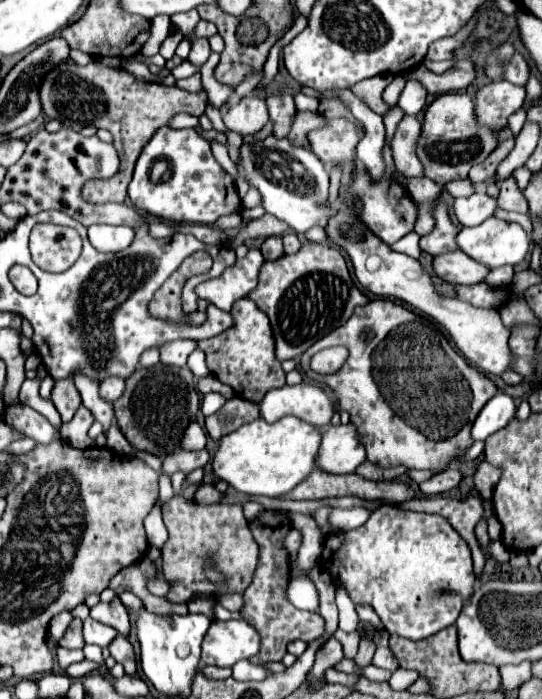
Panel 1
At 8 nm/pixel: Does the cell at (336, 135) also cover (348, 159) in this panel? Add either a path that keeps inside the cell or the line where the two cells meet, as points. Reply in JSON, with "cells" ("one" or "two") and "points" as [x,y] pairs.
{"cells":"one","points":[[340,148]]}

